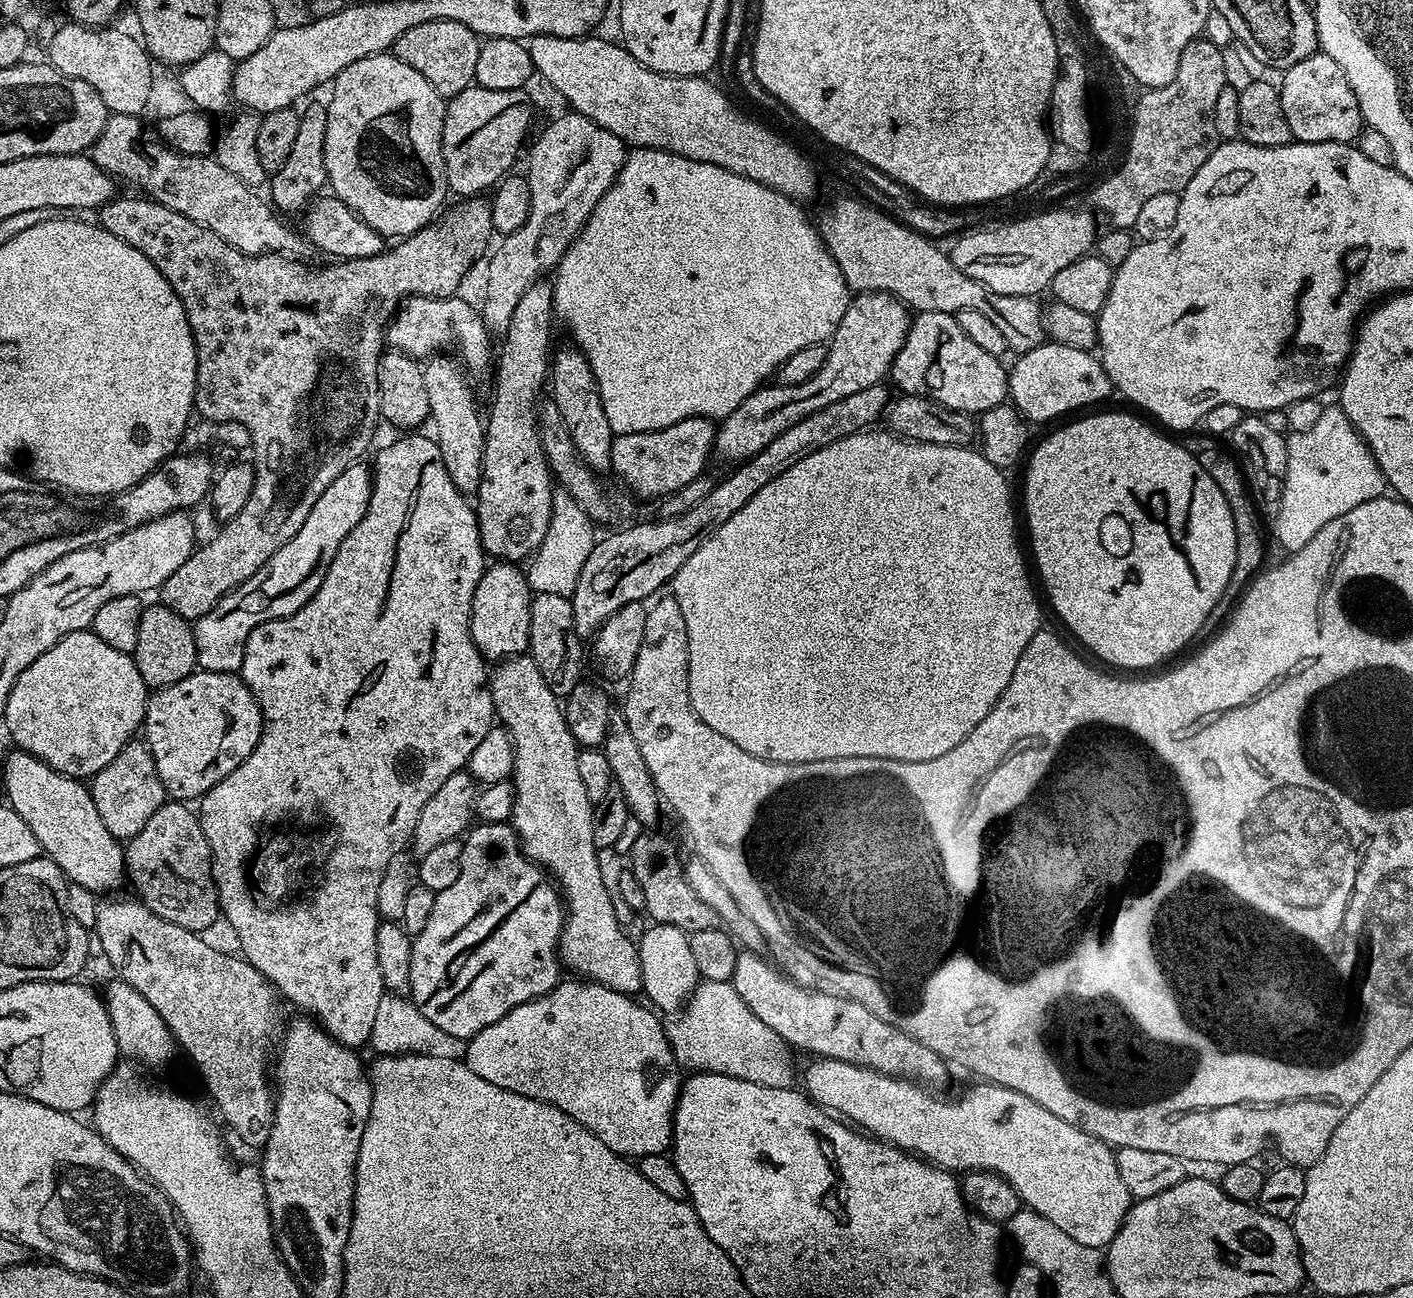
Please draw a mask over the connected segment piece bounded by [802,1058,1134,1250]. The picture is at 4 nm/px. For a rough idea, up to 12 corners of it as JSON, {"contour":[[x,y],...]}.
{"contour":[[823,1058],[803,1091],[1107,1249],[1134,1198],[1112,1145],[1000,1084],[957,1100]]}

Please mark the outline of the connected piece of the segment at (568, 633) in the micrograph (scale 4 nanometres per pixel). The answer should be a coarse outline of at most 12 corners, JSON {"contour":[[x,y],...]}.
{"contour":[[535,593],[528,652],[558,697],[582,683],[571,599]]}

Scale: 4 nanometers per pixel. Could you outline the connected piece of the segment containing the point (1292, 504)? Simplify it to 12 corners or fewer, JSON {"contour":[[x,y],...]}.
{"contour":[[1339,406],[1287,437],[1288,554],[1326,522],[1386,492],[1374,454]]}

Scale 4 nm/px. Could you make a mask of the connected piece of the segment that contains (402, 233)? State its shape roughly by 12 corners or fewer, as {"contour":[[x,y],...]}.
{"contour":[[390,52],[331,81],[326,184],[382,237],[450,192],[445,97]]}

